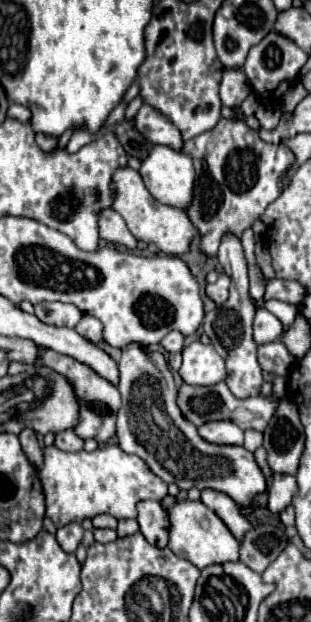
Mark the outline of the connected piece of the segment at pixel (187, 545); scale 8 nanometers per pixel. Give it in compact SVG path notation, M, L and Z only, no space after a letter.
M178 501L172 509L168 509L172 519L172 531L170 531L170 543L174 555L190 561L198 569L204 569L214 563L226 563L226 561L238 561L240 559L240 543L234 539L234 535L228 531L224 521L208 509L202 501Z

